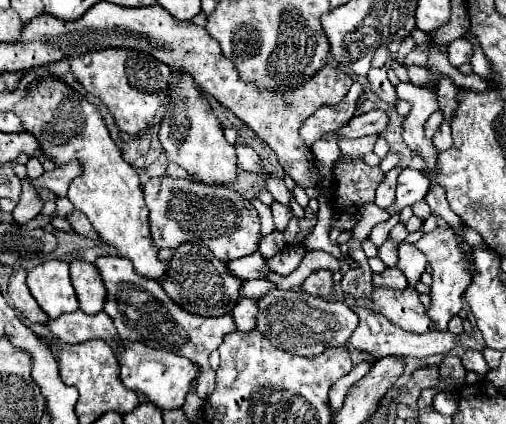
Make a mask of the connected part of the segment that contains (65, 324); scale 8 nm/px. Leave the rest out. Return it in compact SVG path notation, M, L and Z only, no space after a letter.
M81 309L73 313L65 313L59 319L51 319L47 323L51 335L65 343L85 343L91 339L107 341L117 353L121 347L121 339L117 331L113 331L113 319L99 311L97 315L85 315Z

